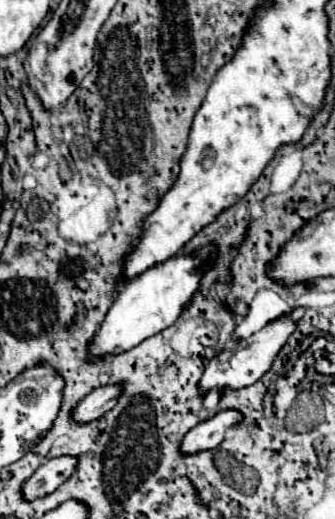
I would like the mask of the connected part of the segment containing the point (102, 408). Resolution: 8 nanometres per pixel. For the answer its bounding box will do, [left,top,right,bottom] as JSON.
[71,385,119,425]

